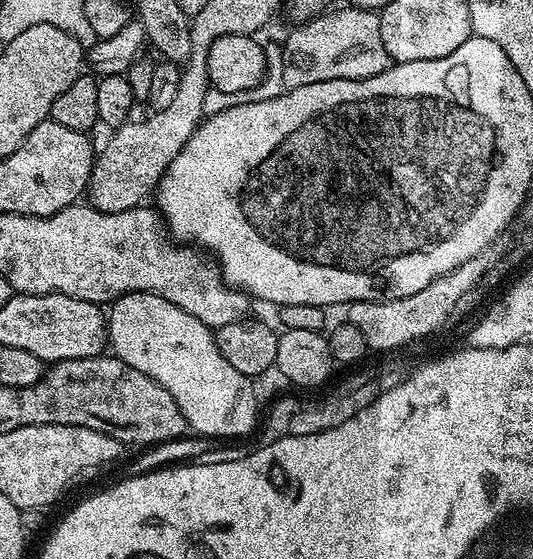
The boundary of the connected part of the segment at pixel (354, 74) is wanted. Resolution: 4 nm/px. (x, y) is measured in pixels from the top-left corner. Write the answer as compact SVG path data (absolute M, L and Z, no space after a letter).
M351 6L338 8L313 16L311 20L293 27L296 29L288 37L283 38L282 65L286 89L310 86L323 80L361 80L389 68L390 59L382 42L381 17L377 13L367 12L361 8Z

